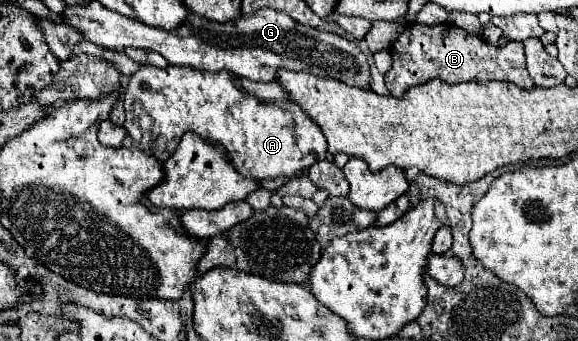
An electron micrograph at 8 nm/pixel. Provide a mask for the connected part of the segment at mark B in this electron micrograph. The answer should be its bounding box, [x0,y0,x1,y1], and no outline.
[385,23,535,97]

